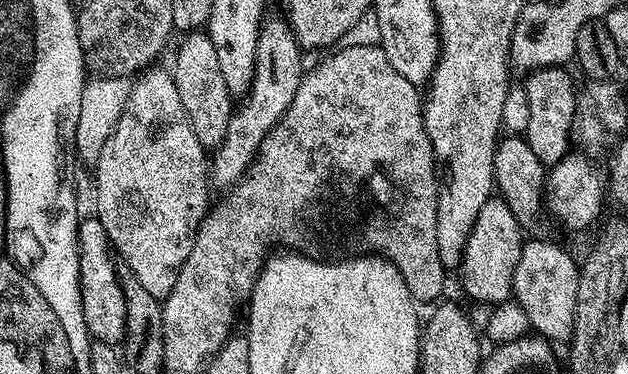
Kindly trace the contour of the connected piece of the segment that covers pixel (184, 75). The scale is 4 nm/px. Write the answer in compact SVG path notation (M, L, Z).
M204 30L190 31L182 39L185 40L171 66L175 89L179 89L179 101L183 101L185 116L195 137L199 137L201 147L216 149L227 137L227 125L235 110L235 97L227 89L227 81L223 81L219 57L215 54L215 45L211 45L209 34Z

